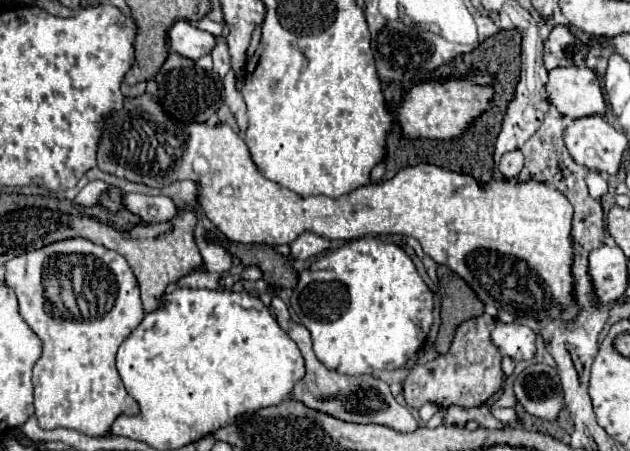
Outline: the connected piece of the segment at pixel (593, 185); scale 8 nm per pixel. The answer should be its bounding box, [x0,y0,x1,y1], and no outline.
[586,172,608,200]

